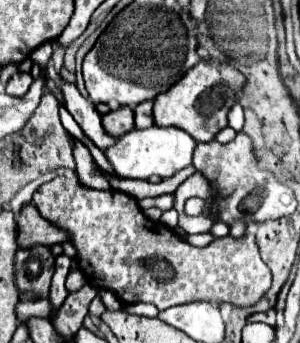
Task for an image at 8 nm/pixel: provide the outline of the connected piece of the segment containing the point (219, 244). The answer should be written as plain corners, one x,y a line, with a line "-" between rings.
72,173
68,177
56,177
44,183
36,193
32,203
40,211
40,215
54,223
56,227
68,231
70,243
76,249
76,263
82,269
86,283
96,285
96,289
106,289
118,295
122,303
152,303
158,311
164,311
174,305
182,305
188,301
212,301
212,303
232,303
232,305
252,305
256,303
270,287
270,269
260,259
258,247
250,235
242,237
220,237
214,239
206,247
192,247
186,239
180,239
172,229
162,225
160,221
146,219
138,201
122,191
98,191
80,183
78,175

